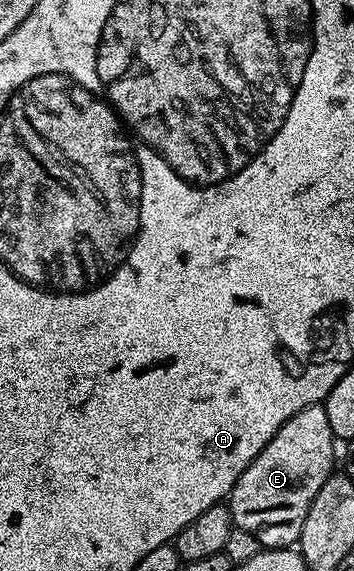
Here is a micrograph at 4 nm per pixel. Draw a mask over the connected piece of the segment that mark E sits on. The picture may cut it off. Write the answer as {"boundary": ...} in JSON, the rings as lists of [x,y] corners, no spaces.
{"boundary":[[[324,404],[312,405],[287,419],[283,427],[259,451],[256,459],[239,475],[232,493],[227,498],[233,513],[234,526],[251,531],[266,549],[293,547],[300,542],[307,511],[319,495],[319,487],[335,472],[335,438]]]}

